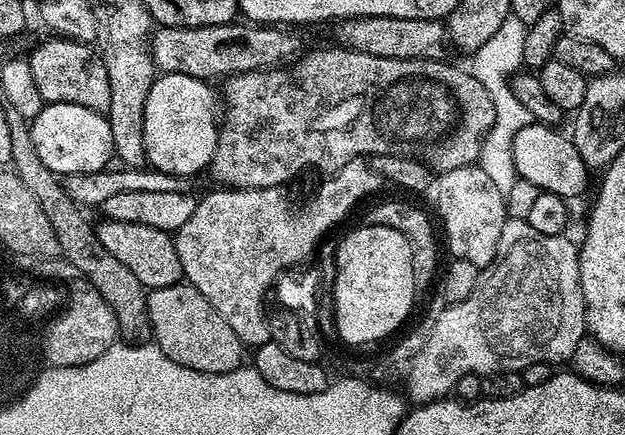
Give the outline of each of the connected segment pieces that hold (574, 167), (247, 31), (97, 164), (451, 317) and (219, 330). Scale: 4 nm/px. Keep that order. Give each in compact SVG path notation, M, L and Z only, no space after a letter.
M533 122L518 130L513 142L513 160L519 179L530 182L542 192L558 194L565 198L580 196L588 188L588 164L578 154L576 144L567 135L556 132L555 127Z
M248 22L198 26L197 28L165 28L160 26L155 29L154 35L151 37L150 47L152 60L161 73L186 74L199 80L208 80L213 78L212 76L227 78L243 72L263 72L291 61L305 47L305 45L303 46L303 38L295 36L292 32L295 31L285 30L280 26L253 26Z
M45 103L44 108L30 122L30 127L38 158L42 158L42 162L46 162L46 166L50 166L50 170L61 178L101 172L109 167L113 159L107 115L86 106Z
M511 218L506 220L505 225L502 226L497 253L494 254L492 263L480 269L480 277L470 294L470 298L466 298L457 304L441 307L440 317L436 320L436 329L432 333L429 331L425 335L422 350L412 359L412 365L406 377L406 385L408 384L409 397L407 396L407 399L409 401L412 399L411 403L413 405L429 404L431 400L447 397L455 389L458 378L462 378L471 372L475 372L479 377L494 375L500 372L520 372L530 366L531 363L552 364L553 362L557 362L556 360L567 361L572 357L574 350L578 346L578 342L585 339L586 325L584 322L584 299L582 298L582 286L580 285L580 254L578 244L575 239L573 241L568 239L567 235L538 234L538 230L534 230L534 226L530 226L527 220L513 220Z
M181 282L148 292L148 321L152 327L151 339L174 362L195 372L222 374L241 367L246 353L238 334L226 326L226 318L210 306L210 302L197 288Z

